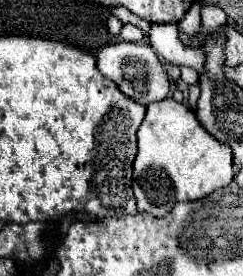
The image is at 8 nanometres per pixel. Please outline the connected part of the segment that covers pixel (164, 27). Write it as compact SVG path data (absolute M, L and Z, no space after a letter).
M160 23L150 29L150 45L152 49L164 57L166 61L182 67L192 67L198 73L204 69L204 53L200 49L192 49L180 41L176 23Z

